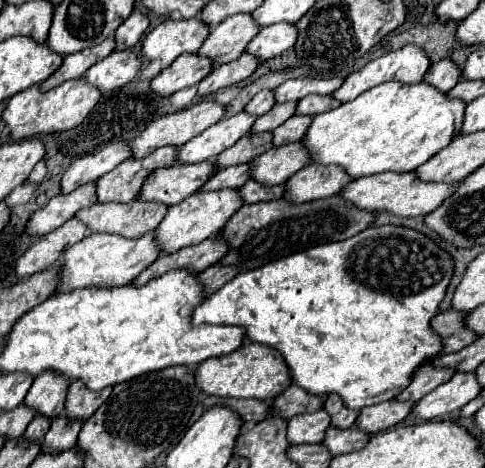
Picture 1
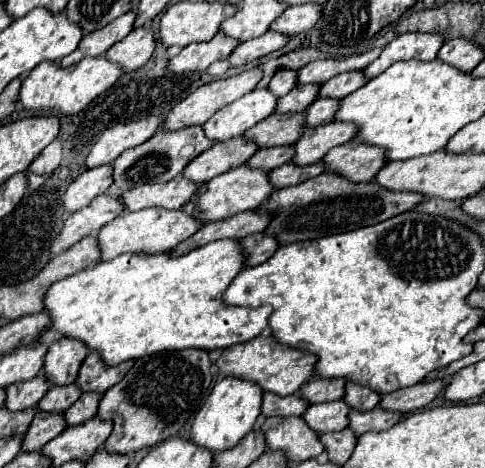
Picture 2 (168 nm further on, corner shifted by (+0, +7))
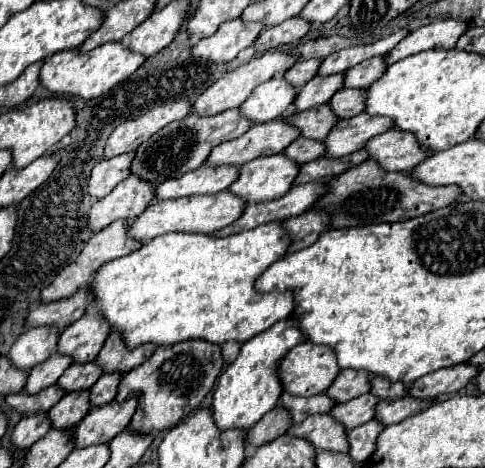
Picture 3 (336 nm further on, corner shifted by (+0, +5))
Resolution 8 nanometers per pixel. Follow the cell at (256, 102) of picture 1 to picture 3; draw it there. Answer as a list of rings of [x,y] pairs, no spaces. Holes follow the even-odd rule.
[[[315,58],[303,60],[303,62],[295,62],[295,64],[285,72],[285,80],[287,80],[289,84],[293,84],[293,88],[299,90],[301,86],[305,86],[305,84],[317,74],[319,64],[321,64],[321,60],[315,60]]]

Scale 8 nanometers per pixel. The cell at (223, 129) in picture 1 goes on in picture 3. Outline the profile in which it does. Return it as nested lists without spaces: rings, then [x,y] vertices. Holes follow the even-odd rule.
[[[271,78],[251,92],[251,96],[239,106],[239,114],[251,122],[271,122],[281,118],[295,100],[297,90],[283,78]]]

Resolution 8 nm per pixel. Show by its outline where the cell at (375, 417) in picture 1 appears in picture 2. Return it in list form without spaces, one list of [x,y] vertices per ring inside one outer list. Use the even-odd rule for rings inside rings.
[[[431,380],[431,382],[419,382],[415,386],[401,388],[391,394],[383,394],[379,406],[385,410],[409,414],[413,410],[419,410],[427,406],[433,398],[437,398],[445,388],[445,380]]]

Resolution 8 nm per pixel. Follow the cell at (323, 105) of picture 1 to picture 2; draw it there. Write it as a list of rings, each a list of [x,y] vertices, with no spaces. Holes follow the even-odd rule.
[[[353,70],[353,72],[343,72],[331,80],[327,80],[327,84],[321,84],[319,96],[331,96],[331,98],[345,98],[351,92],[355,92],[357,88],[361,88],[367,82],[367,76],[363,74],[363,70]]]

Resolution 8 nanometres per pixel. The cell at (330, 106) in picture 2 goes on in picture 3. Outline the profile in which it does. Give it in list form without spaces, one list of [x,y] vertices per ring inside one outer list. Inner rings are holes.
[[[345,88],[345,90],[335,92],[327,104],[331,106],[331,112],[339,120],[345,120],[345,118],[353,118],[355,114],[363,112],[363,100],[365,100],[365,96],[361,90]]]

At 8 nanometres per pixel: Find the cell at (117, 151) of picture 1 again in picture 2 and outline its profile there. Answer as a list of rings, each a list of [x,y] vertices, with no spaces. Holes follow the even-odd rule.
[[[147,116],[143,120],[133,120],[107,128],[93,146],[93,150],[89,152],[85,166],[93,168],[99,164],[113,162],[117,156],[121,156],[121,152],[149,140],[159,130],[161,122],[163,122],[161,116]]]

